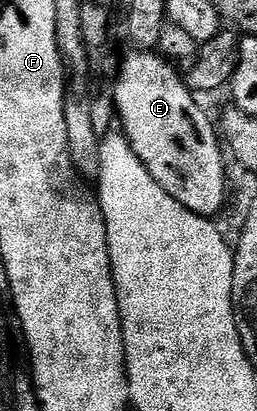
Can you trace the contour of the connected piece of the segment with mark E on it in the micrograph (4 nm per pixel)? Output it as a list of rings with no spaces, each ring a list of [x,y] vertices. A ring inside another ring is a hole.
[[[130,50],[126,60],[124,56],[121,61],[113,85],[116,116],[136,158],[148,166],[148,174],[152,174],[152,178],[156,178],[180,206],[198,216],[214,218],[226,204],[224,148],[215,121],[213,124],[205,110],[190,101],[192,93],[183,77],[174,73],[174,68],[175,65],[163,59],[157,51]]]

